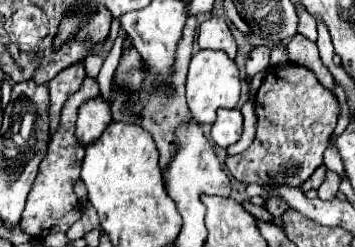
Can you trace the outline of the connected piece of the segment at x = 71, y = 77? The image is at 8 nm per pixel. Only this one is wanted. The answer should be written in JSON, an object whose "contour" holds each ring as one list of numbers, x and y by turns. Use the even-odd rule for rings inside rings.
{"contour":[[73,64,73,66,61,70,61,72,49,82,49,90,51,90,49,134,51,134,51,136,53,136,53,132,57,132,57,128,59,128,61,108,63,108,65,100,79,90,83,78,85,78,85,68,83,68,83,64]]}

